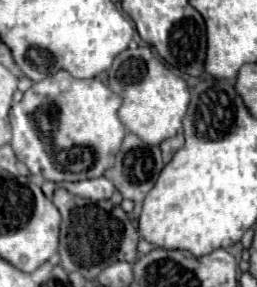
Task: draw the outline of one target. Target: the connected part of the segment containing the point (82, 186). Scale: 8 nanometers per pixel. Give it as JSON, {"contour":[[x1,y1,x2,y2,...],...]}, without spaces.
{"contour":[[106,177,88,179,88,181,78,181,78,183,58,183,58,187,64,187,64,189,70,191,72,195,86,197,86,199,92,199,92,201,110,199,112,193,114,193,114,185,112,185]]}

